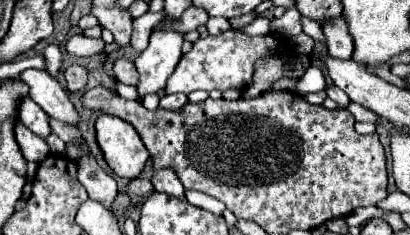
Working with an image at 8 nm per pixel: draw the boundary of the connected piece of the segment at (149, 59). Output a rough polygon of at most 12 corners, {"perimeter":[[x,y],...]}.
{"perimeter":[[151,34],[133,62],[139,98],[159,94],[181,60],[183,34]]}

